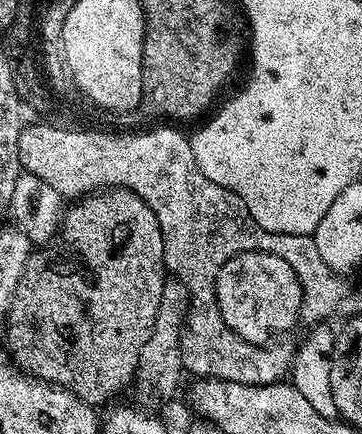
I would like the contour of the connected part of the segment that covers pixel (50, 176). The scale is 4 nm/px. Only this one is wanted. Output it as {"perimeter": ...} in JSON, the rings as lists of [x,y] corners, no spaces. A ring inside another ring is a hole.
{"perimeter":[[[37,121],[35,125],[25,125],[20,131],[20,165],[27,173],[33,174],[39,180],[44,180],[68,200],[76,200],[81,196],[99,192],[105,187],[132,190],[144,198],[146,204],[150,204],[150,208],[158,216],[158,224],[162,228],[164,237],[164,264],[167,273],[175,281],[184,285],[190,299],[186,315],[186,333],[184,334],[184,369],[189,375],[196,374],[192,376],[200,380],[217,378],[223,382],[254,384],[255,386],[265,386],[289,377],[290,367],[294,362],[293,347],[276,346],[280,344],[272,344],[267,348],[255,346],[253,342],[242,340],[242,336],[228,329],[228,325],[222,320],[222,312],[218,308],[216,299],[216,277],[222,264],[226,264],[226,260],[234,256],[255,250],[282,256],[282,260],[286,260],[286,264],[290,264],[290,268],[294,268],[294,272],[300,277],[304,292],[300,322],[303,325],[306,324],[305,327],[311,328],[317,324],[327,323],[328,317],[339,306],[345,305],[344,282],[340,279],[343,277],[337,271],[331,270],[326,260],[322,260],[315,237],[310,234],[294,236],[293,234],[266,232],[266,228],[262,228],[258,220],[254,220],[242,196],[238,196],[225,186],[206,188],[203,174],[196,169],[192,144],[187,133],[184,135],[180,130],[171,130],[170,127],[164,126],[161,130],[150,131],[149,134],[139,132],[134,138],[114,138],[112,135],[99,132],[97,128],[72,130],[73,128],[62,126],[48,126],[43,121]]]}

